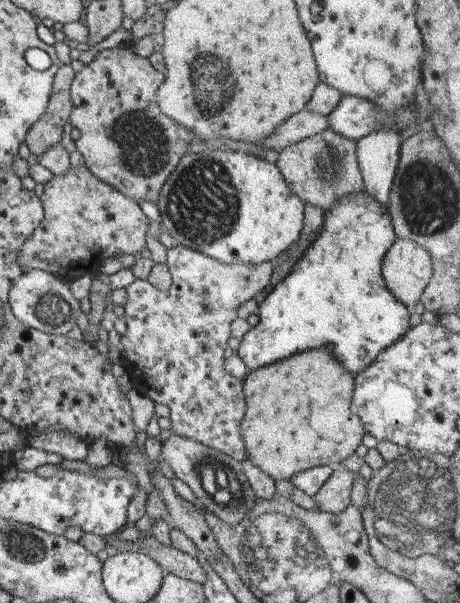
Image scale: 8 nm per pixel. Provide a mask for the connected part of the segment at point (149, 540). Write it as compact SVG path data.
M148 536L138 540L139 548L151 557L161 568L182 579L189 579L202 585L206 581L206 572L197 558L181 553L173 545L161 544L155 537Z

